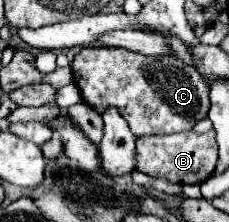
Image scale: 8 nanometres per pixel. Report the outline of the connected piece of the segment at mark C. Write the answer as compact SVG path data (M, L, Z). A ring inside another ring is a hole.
M91 46L77 52L71 70L83 102L99 114L111 106L117 108L137 138L187 132L195 120L205 118L209 84L193 70L193 66L177 62L175 58L145 56L117 46Z

